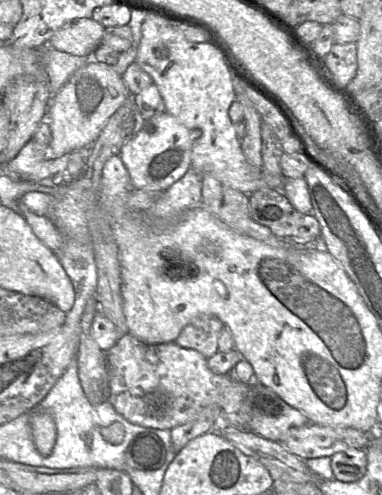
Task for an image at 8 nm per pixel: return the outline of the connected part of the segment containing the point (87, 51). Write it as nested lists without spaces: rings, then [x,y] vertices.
[[[91,18],[72,21],[58,29],[46,46],[79,57],[91,57],[101,44],[104,27]]]

